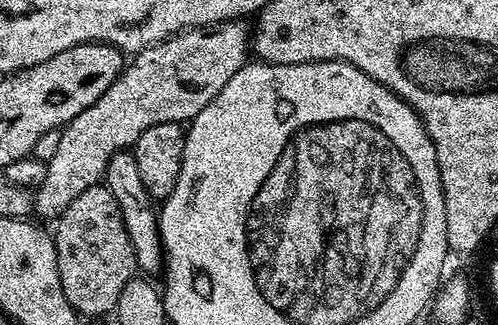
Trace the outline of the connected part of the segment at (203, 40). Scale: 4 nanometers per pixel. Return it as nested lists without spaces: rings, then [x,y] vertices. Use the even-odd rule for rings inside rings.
[[[232,20],[216,25],[211,29],[192,28],[177,34],[172,34],[164,42],[159,42],[155,46],[148,46],[139,51],[130,59],[129,65],[124,69],[108,90],[99,97],[93,105],[85,108],[59,130],[57,140],[57,152],[53,152],[51,158],[46,159],[47,171],[43,183],[34,187],[33,190],[33,210],[43,218],[58,219],[81,192],[90,186],[98,186],[104,181],[109,160],[115,154],[126,151],[134,147],[135,141],[145,132],[145,128],[153,128],[153,124],[165,124],[166,122],[177,122],[180,124],[190,123],[192,118],[196,118],[233,80],[233,76],[242,66],[249,61],[249,26],[246,21]]]

